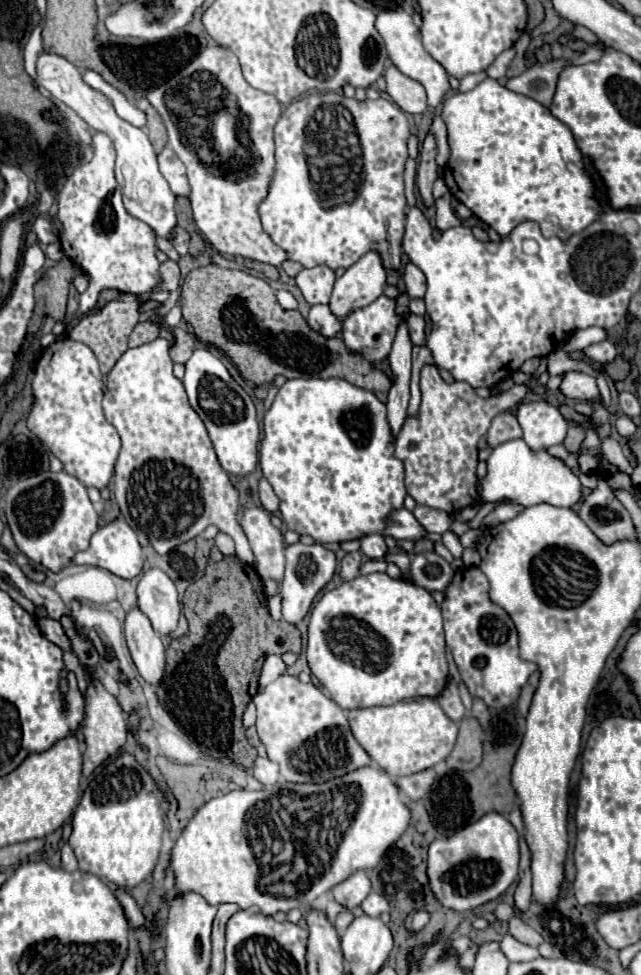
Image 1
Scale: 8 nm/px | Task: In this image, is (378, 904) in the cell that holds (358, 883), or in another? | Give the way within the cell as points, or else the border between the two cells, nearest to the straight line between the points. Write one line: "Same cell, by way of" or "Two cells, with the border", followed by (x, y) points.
Two cells, with the border (359, 910), (359, 907), (363, 903), (363, 900), (365, 900), (365, 898), (367, 898), (367, 896), (372, 891)

